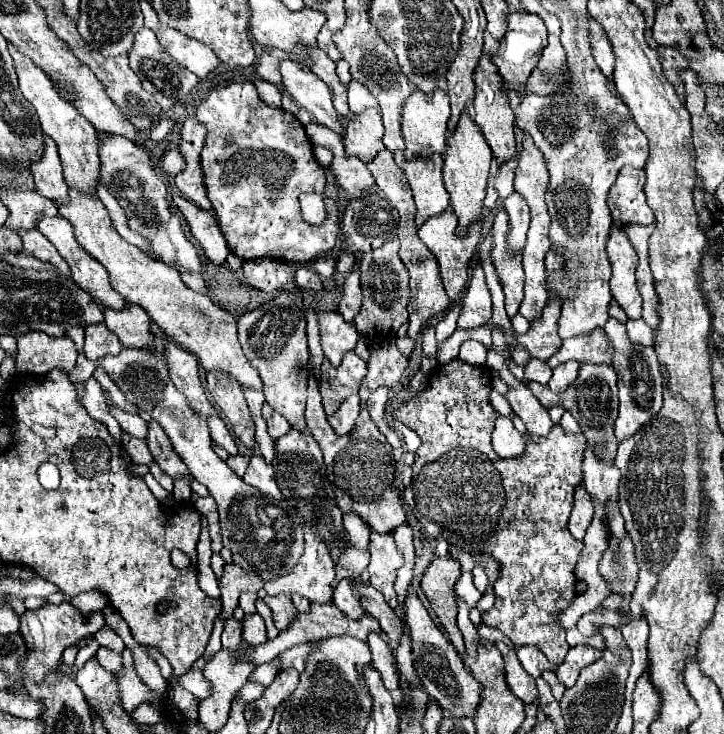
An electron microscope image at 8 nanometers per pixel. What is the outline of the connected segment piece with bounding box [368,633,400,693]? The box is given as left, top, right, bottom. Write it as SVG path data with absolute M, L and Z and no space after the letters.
M370 633L368 635L368 647L372 651L372 667L380 671L382 681L390 693L400 689L400 679L398 679L398 669L396 669L396 659L392 655L392 649L384 641L382 635Z

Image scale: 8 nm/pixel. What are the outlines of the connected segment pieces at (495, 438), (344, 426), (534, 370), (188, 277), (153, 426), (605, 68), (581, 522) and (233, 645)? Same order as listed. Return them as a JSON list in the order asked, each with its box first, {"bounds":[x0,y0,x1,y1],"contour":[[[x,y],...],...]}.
[{"bounds":[492,417,526,459],"contour":[[[498,417],[498,419],[496,419],[496,429],[494,429],[494,433],[492,433],[492,445],[494,445],[496,453],[498,453],[502,459],[522,455],[524,449],[526,449],[524,435],[520,435],[520,433],[514,429],[510,417]]]},{"bounds":[330,395,360,435],"contour":[[[358,395],[348,397],[340,409],[336,411],[336,415],[330,417],[330,427],[338,433],[338,435],[348,435],[354,429],[356,417],[358,417],[358,409],[360,409],[360,399]]]},{"bounds":[524,359,552,385],"contour":[[[530,359],[528,365],[524,367],[524,381],[530,383],[530,381],[538,381],[542,385],[546,385],[552,377],[552,371],[548,369],[548,365],[544,361],[536,361],[536,359]]]},{"bounds":[176,269,208,295],"contour":[[[176,269],[178,273],[182,273],[182,281],[188,285],[188,287],[192,287],[194,291],[198,291],[198,293],[202,293],[202,295],[208,295],[208,289],[206,289],[206,285],[204,285],[204,277],[202,277],[202,273],[188,273],[186,269]]]},{"bounds":[148,421,192,481],"contour":[[[150,421],[150,433],[148,433],[148,447],[154,455],[154,461],[166,469],[166,473],[176,479],[176,477],[188,477],[192,481],[192,475],[188,471],[188,467],[184,465],[184,461],[180,459],[178,453],[174,453],[174,447],[168,439],[168,435],[164,433],[164,429],[160,429],[158,421]]]},{"bounds":[588,21,614,77],"contour":[[[588,21],[588,35],[590,35],[590,45],[592,45],[592,55],[596,65],[600,67],[600,71],[606,77],[612,77],[614,71],[614,55],[612,55],[612,47],[606,39],[606,35],[602,33],[602,27],[598,21]]]},{"bounds":[568,485,594,541],"contour":[[[578,485],[576,495],[574,495],[574,509],[572,509],[572,515],[568,521],[568,529],[570,529],[572,537],[582,541],[592,517],[594,517],[594,505],[590,501],[590,495],[586,493],[586,489],[582,485]]]},{"bounds":[222,617,242,649],"contour":[[[230,617],[224,625],[224,633],[222,633],[222,647],[224,649],[238,649],[242,641],[242,623],[234,617]]]}]

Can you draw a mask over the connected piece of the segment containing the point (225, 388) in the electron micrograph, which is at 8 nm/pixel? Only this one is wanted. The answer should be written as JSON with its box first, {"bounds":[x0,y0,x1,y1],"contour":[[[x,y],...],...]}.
{"bounds":[206,371,254,449],"contour":[[[208,371],[206,375],[208,391],[214,399],[214,405],[230,423],[238,441],[242,441],[248,449],[254,447],[254,419],[248,411],[246,399],[242,395],[242,387],[238,381],[224,371]]]}

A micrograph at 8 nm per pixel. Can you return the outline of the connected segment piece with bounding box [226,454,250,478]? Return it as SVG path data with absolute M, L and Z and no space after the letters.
M237 454L234 456L230 456L230 459L226 461L232 469L234 469L234 473L236 473L239 477L243 477L246 473L246 467L248 467L248 461L250 461L250 457L248 455Z

